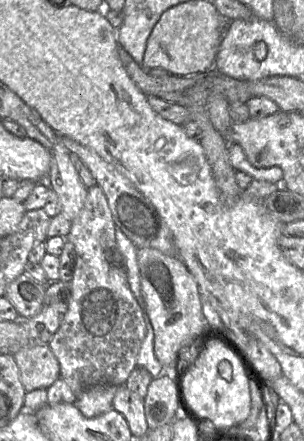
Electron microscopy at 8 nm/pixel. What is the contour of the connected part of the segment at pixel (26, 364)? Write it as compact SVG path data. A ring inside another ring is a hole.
M49 345L19 351L21 381L27 392L48 389L60 378L60 366Z

